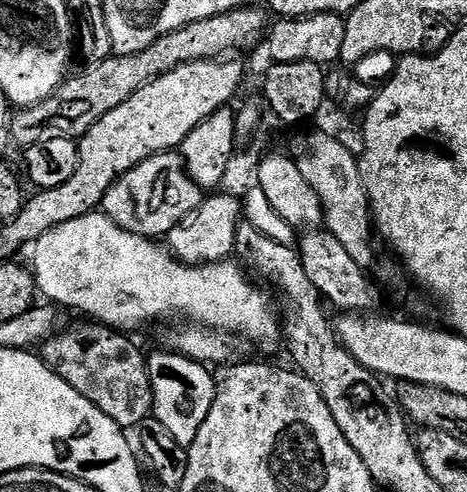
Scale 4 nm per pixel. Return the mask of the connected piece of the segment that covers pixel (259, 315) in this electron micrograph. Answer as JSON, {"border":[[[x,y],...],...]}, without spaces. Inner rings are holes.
{"border":[[[90,214],[83,218],[75,218],[71,222],[61,224],[54,228],[52,232],[44,232],[44,234],[36,240],[33,252],[33,261],[31,267],[34,276],[37,277],[37,286],[42,297],[45,296],[46,301],[52,302],[54,305],[60,306],[62,309],[74,308],[77,312],[86,312],[86,317],[92,318],[94,321],[100,322],[108,327],[118,330],[130,330],[129,328],[141,328],[144,324],[149,324],[152,320],[157,320],[160,316],[181,316],[177,318],[188,318],[194,324],[200,324],[202,328],[215,328],[226,334],[232,334],[234,337],[242,336],[245,340],[254,340],[257,344],[262,344],[265,348],[273,348],[276,344],[280,345],[283,340],[283,324],[279,319],[279,312],[273,309],[273,304],[269,301],[269,296],[264,292],[264,287],[256,288],[249,279],[250,273],[246,271],[240,263],[234,262],[232,259],[221,260],[218,264],[184,264],[182,260],[178,260],[168,247],[161,248],[156,239],[140,236],[139,234],[131,234],[125,232],[121,227],[111,219],[110,216],[104,214]]]}

